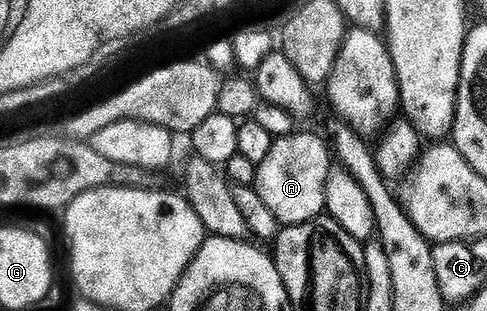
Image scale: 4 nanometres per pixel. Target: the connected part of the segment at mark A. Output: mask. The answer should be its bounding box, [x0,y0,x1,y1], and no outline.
[256,130,331,225]

